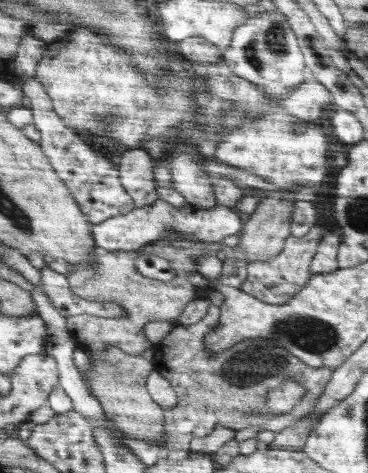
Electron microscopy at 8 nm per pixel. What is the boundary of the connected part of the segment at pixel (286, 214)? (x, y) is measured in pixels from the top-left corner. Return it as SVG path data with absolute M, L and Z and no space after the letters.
M271 190L250 215L237 250L246 253L249 263L265 261L282 250L290 237L290 219L294 201L284 199L285 190Z

